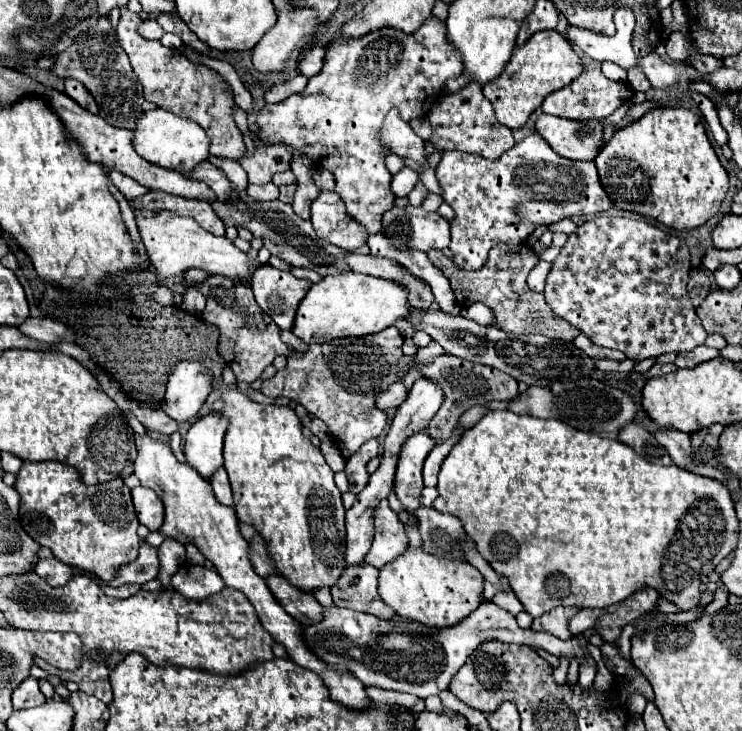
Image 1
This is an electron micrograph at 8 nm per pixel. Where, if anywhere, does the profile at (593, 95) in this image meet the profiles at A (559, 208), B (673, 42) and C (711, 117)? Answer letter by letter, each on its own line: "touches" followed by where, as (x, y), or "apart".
A: apart
B: apart
C: apart

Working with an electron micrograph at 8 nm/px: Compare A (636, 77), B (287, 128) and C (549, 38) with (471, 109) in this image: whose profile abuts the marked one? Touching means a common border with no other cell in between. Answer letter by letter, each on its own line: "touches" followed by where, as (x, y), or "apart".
A: apart
B: touches (434, 103)
C: touches (494, 110)

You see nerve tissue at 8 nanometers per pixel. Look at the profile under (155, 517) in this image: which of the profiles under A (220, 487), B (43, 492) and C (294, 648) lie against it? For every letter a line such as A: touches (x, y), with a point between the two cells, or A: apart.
A: apart
B: touches (134, 507)
C: touches (160, 500)

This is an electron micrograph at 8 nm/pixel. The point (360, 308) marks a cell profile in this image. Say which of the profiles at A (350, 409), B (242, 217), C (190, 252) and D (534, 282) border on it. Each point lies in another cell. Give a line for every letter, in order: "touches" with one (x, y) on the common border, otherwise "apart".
A: touches (351, 336)
B: touches (336, 273)
C: apart
D: apart

